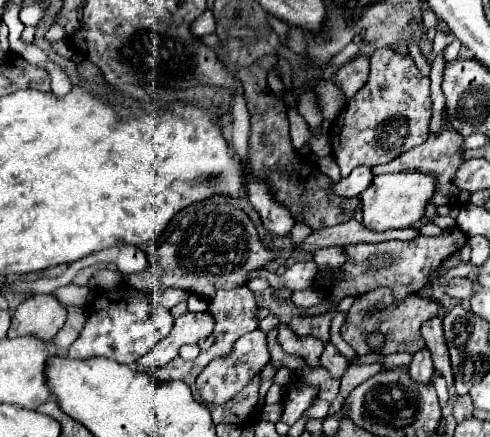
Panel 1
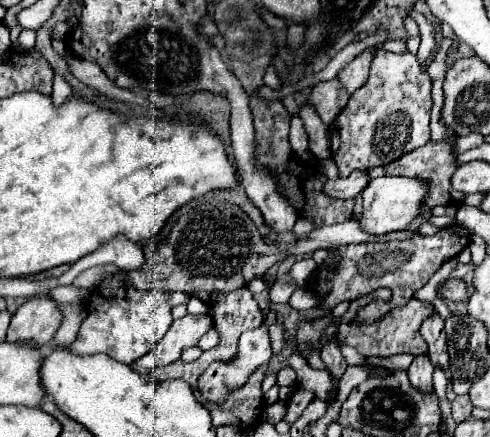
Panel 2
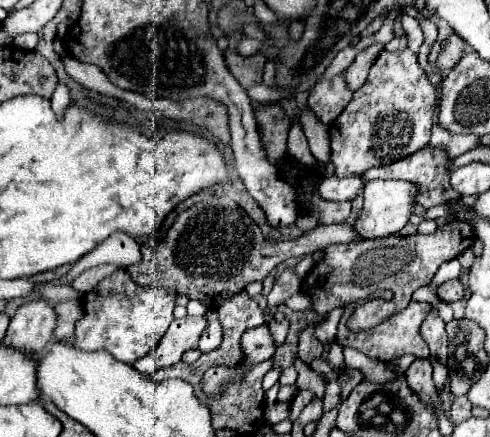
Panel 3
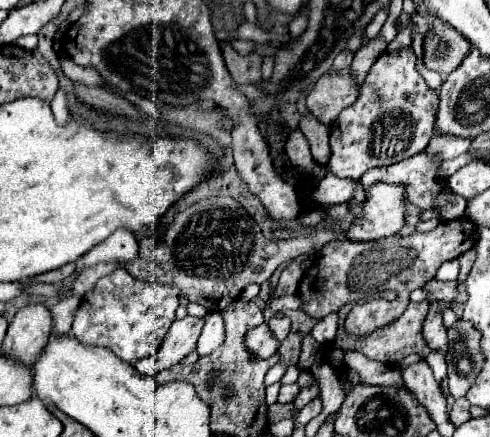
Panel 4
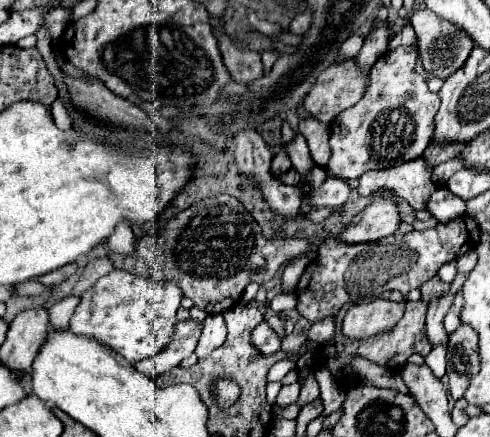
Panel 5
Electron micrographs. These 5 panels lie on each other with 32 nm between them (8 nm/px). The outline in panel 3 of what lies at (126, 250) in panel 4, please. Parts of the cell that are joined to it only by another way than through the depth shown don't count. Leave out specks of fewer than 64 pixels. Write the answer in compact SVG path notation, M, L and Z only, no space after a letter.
M114 232L106 242L102 242L102 244L98 244L92 252L88 252L88 256L82 256L76 264L74 264L74 268L68 272L68 276L64 276L62 280L58 280L58 282L62 282L62 284L68 284L68 282L72 282L78 274L82 274L84 270L88 270L88 268L92 268L92 266L98 266L98 264L116 264L118 268L128 268L130 264L136 264L136 262L140 262L140 248L138 248L138 242L132 238L132 236L126 236L126 232Z

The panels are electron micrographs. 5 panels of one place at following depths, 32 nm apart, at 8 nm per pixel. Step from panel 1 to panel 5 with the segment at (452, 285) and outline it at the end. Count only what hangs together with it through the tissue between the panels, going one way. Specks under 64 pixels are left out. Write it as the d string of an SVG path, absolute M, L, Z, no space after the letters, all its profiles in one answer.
M434 276L432 280L428 280L428 284L422 284L422 286L420 286L422 300L426 300L426 302L442 296L442 292L446 294L448 290L450 290L450 284L448 284L448 282L442 282L438 276Z

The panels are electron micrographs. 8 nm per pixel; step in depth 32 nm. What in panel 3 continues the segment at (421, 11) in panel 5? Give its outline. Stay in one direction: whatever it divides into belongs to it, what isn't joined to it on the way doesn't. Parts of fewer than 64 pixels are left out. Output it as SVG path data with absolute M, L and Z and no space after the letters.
M450 32L450 34L448 34L446 44L442 44L444 40L438 40L438 42L440 42L440 52L438 52L434 64L442 70L442 76L446 76L446 74L454 68L454 64L460 62L466 44L460 42L460 38L456 36L456 32Z

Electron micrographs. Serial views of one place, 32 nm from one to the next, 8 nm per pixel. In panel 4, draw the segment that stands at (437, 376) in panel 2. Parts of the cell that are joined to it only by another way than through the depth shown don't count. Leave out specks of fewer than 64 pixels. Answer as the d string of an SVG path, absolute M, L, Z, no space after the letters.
M430 352L430 356L426 358L428 366L434 372L434 378L438 382L442 382L442 378L446 378L446 360L444 360L444 352Z

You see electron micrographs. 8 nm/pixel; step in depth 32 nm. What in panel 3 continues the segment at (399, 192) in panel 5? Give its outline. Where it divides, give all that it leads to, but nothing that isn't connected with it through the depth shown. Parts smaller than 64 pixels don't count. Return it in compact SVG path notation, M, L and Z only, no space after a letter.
M428 146L422 148L420 152L400 160L400 162L394 162L394 164L388 164L388 166L378 166L378 168L370 168L368 172L364 172L364 182L370 182L370 180L376 180L376 178L390 178L390 180L408 180L412 184L416 184L416 188L420 188L420 192L416 194L416 204L420 204L422 208L432 208L432 206L438 206L438 204L444 204L448 200L448 192L450 192L450 186L448 186L448 178L450 178L450 172L446 170L446 154L442 150L430 150Z

